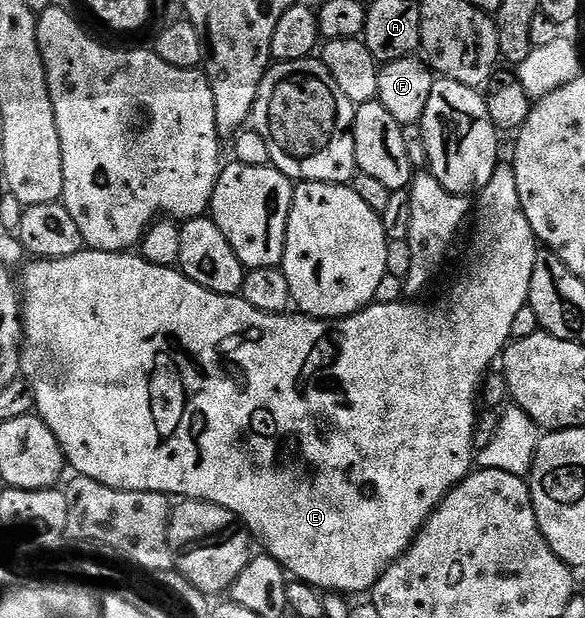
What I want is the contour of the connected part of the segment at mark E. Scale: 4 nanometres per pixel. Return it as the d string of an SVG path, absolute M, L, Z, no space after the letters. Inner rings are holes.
M500 163L500 164L499 164L499 165L498 165L498 166L497 166L497 167L496 167L496 171L492 171L492 179L488 179L488 187L484 187L484 188L483 188L483 189L482 189L482 191L481 191L481 193L479 193L479 194L477 194L477 197L476 197L476 212L475 212L475 213L474 213L474 214L473 214L473 217L472 217L472 225L473 225L473 221L474 221L474 225L475 225L475 227L476 227L476 228L478 228L478 230L476 230L476 231L475 231L475 233L474 233L474 241L475 241L475 243L476 243L476 244L478 244L478 266L476 266L476 267L475 267L475 269L474 269L474 270L472 270L472 271L471 271L471 273L470 273L470 274L468 274L468 275L467 275L467 277L466 277L466 278L464 278L464 279L463 279L463 281L458 281L458 282L456 282L456 283L455 283L455 285L454 285L454 290L452 290L452 291L451 291L451 293L450 293L450 294L448 294L448 295L447 295L447 297L446 297L446 301L442 301L442 302L440 302L440 303L439 303L439 305L417 305L417 303L416 303L416 302L414 302L414 301L417 301L417 300L414 300L414 299L401 299L401 300L398 300L398 301L396 301L396 302L380 302L380 303L371 303L371 304L369 304L369 305L367 305L367 306L366 306L366 308L365 308L365 309L361 309L361 310L360 310L360 311L359 311L359 312L358 312L358 313L354 313L354 314L353 314L353 315L352 315L352 316L351 316L351 317L336 317L336 318L333 318L333 319L323 319L323 318L320 318L320 317L308 317L308 316L305 316L305 315L303 315L303 314L302 314L302 313L301 313L301 312L298 312L298 311L287 311L287 312L284 312L284 313L265 313L265 312L264 312L264 311L256 311L256 307L252 307L252 303L248 303L248 302L247 302L247 301L245 301L245 300L244 300L244 298L243 298L243 297L242 297L242 296L240 296L240 295L239 295L239 296L236 296L236 297L225 297L225 296L224 296L224 295L216 295L216 291L208 291L208 290L207 290L207 289L205 289L205 288L204 288L204 287L200 287L200 283L192 283L192 279L188 279L188 278L187 278L187 277L186 277L186 276L184 276L184 275L183 275L183 274L182 274L182 270L181 270L181 269L179 269L179 268L177 268L177 267L171 267L171 266L169 266L169 265L153 265L153 263L152 263L152 262L150 262L150 261L148 261L148 260L145 260L145 259L143 259L143 258L142 258L142 257L141 257L141 256L138 256L138 255L135 255L135 257L130 257L130 256L134 256L134 255L123 255L123 254L122 254L122 253L121 253L121 252L119 252L119 253L100 253L100 252L97 252L97 251L83 251L83 252L81 252L81 253L77 253L77 254L76 254L76 255L72 255L72 256L71 256L71 257L65 257L65 258L64 258L64 259L60 259L60 260L59 260L59 261L44 261L44 260L41 260L41 259L34 259L34 260L31 260L31 261L30 261L30 262L29 262L29 264L27 264L27 265L26 265L26 266L25 266L25 268L23 268L23 269L22 269L22 270L21 270L21 272L22 272L22 271L23 271L23 273L22 273L22 279L21 279L21 275L20 275L20 300L21 300L21 302L22 302L22 336L23 336L23 338L22 338L22 348L21 348L21 350L20 350L20 373L21 373L21 376L22 376L22 377L23 377L23 378L24 378L24 379L25 379L25 381L26 381L26 383L27 383L27 384L28 384L28 385L29 385L29 386L30 386L30 394L32 394L32 396L33 396L33 397L34 397L34 408L35 408L35 410L36 410L36 413L37 413L37 416L39 416L39 417L41 417L41 419L42 419L42 421L43 421L43 422L44 422L44 423L48 423L48 427L49 427L49 428L50 428L50 430L51 430L51 431L52 431L52 435L56 435L56 439L57 439L57 440L58 440L58 441L59 441L59 442L60 442L60 443L61 443L61 445L62 445L62 454L63 454L63 455L65 455L65 457L66 457L66 463L67 463L67 466L69 466L69 468L70 468L70 469L71 469L71 470L73 470L73 469L74 469L74 470L73 470L73 472L74 472L74 473L75 473L75 474L77 474L77 476L80 476L80 477L87 477L87 478L88 478L88 479L96 479L96 483L104 483L104 487L112 487L112 488L113 488L113 489L119 489L119 490L120 490L120 491L152 491L152 492L153 492L153 493L165 493L165 494L167 494L167 495L169 495L169 496L170 496L170 497L171 497L171 498L174 498L174 499L189 499L189 500L191 500L191 501L207 501L207 502L208 502L208 503L212 503L212 504L213 504L213 505L219 505L219 506L220 506L220 507L224 507L224 508L225 508L225 509L227 509L227 510L228 510L228 511L232 511L232 512L233 512L233 513L235 513L235 514L236 514L236 515L237 515L237 517L238 517L238 518L240 518L240 520L242 520L242 522L244 522L244 523L245 523L245 524L246 524L246 528L247 528L247 529L249 529L249 530L250 530L250 532L251 532L251 534L253 534L253 536L254 536L254 537L255 537L255 538L257 538L257 540L258 540L258 537L259 537L259 539L260 539L260 540L262 540L262 546L261 546L261 548L262 548L262 549L263 549L263 550L265 550L265 552L267 552L267 553L269 553L269 554L270 554L270 556L271 556L271 557L274 557L274 558L275 558L275 559L276 559L276 560L278 560L278 562L279 562L279 563L281 563L281 564L282 564L282 567L283 567L283 569L285 569L285 570L286 570L286 572L287 572L287 574L289 574L289 576L290 576L290 577L291 577L291 578L294 578L294 579L297 579L297 580L299 580L299 581L306 581L306 582L307 582L307 583L309 583L309 585L312 585L312 586L314 586L314 588L315 588L315 589L317 589L317 590L319 590L319 591L328 591L328 590L332 590L332 591L335 591L335 592L337 592L337 593L341 593L341 594L343 594L343 595L351 595L351 594L350 594L350 593L362 593L362 592L364 592L364 591L365 591L365 589L366 589L366 592L367 592L367 591L370 591L370 590L373 590L373 588L374 588L374 585L375 585L375 583L376 583L376 582L378 582L378 577L379 577L379 576L380 576L380 575L381 575L381 573L382 573L382 572L383 572L383 570L385 570L385 569L386 569L386 566L387 566L387 565L391 565L391 563L393 563L393 561L394 561L394 560L395 560L395 559L396 559L396 558L398 558L398 556L400 556L400 554L401 554L401 553L405 553L405 551L406 551L406 548L407 548L407 547L409 547L409 545L410 545L410 544L412 544L412 542L414 542L414 536L416 536L416 535L417 535L417 534L418 534L418 533L419 533L419 532L420 532L420 531L421 531L421 530L422 530L422 524L423 524L423 523L425 523L425 521L427 521L427 520L428 520L428 519L429 519L429 518L430 518L430 514L431 514L431 513L433 513L433 511L434 511L434 509L435 509L435 508L436 508L436 507L437 507L437 505L438 505L438 504L440 504L440 502L441 502L441 501L442 501L442 500L443 500L443 498L445 498L445 497L446 497L446 496L447 496L447 494L449 494L449 493L450 493L450 492L451 492L451 491L452 491L452 490L453 490L453 489L454 489L454 488L455 488L455 487L456 487L456 486L457 486L457 485L458 485L458 484L459 484L459 483L460 483L460 482L462 482L462 480L464 480L464 478L465 478L465 477L467 477L467 475L469 475L469 473L470 473L470 472L472 472L472 466L473 466L473 465L474 465L474 464L475 464L475 461L476 461L476 444L475 444L475 445L474 445L474 428L476 428L476 427L477 427L477 425L478 425L478 399L479 399L479 403L480 403L480 394L481 394L481 393L482 393L482 392L483 392L483 389L484 389L484 382L485 382L485 381L486 381L486 379L487 379L487 376L488 376L488 374L489 374L489 373L490 373L490 372L491 372L491 369L492 369L492 368L490 368L490 364L492 364L492 363L493 363L493 361L494 361L494 364L495 364L495 362L497 362L497 361L498 361L498 360L499 360L499 358L501 358L501 356L502 356L502 354L503 354L503 352L504 352L504 350L505 350L505 348L506 348L506 346L507 346L507 345L509 345L509 344L510 344L510 342L511 342L511 340L512 340L512 338L511 338L511 335L510 335L510 332L511 332L511 331L512 331L512 323L513 323L513 322L514 322L514 321L515 321L515 320L516 320L516 314L517 314L517 313L518 313L518 312L520 312L520 307L524 307L524 306L525 306L525 305L527 305L527 304L528 304L528 302L529 302L529 299L530 299L530 288L531 288L531 287L532 287L532 267L536 267L536 259L537 259L537 258L538 258L538 255L539 255L539 252L540 252L540 242L539 242L539 240L538 240L538 238L537 238L537 237L535 237L535 235L534 235L534 232L533 232L533 231L532 231L532 223L528 223L528 215L524 215L524 207L520 207L520 191L516 191L516 171L515 171L515 170L514 170L514 166L513 166L513 164L510 164L510 163Z

